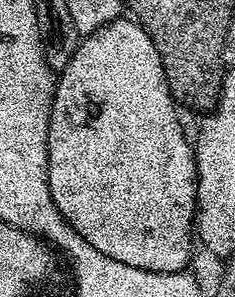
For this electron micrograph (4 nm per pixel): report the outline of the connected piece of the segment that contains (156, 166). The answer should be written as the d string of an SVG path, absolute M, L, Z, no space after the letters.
M127 16L113 19L109 24L97 28L97 32L86 35L80 41L77 52L73 52L73 60L58 75L55 84L55 99L49 120L49 136L47 137L47 179L49 192L53 196L53 204L70 226L97 252L105 252L105 256L113 256L113 260L121 260L121 264L129 264L133 268L148 270L154 274L177 274L188 269L191 262L191 238L193 242L193 223L197 218L195 209L195 152L192 139L187 138L183 126L179 123L177 103L171 94L169 84L165 80L165 68L161 64L161 56L145 28Z

